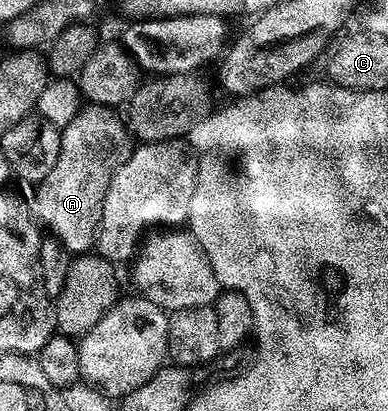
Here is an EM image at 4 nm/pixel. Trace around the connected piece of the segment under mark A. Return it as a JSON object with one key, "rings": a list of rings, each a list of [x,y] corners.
{"rings":[[[88,104],[80,109],[78,116],[62,127],[58,164],[35,187],[35,217],[52,229],[51,233],[73,256],[87,254],[95,247],[106,188],[110,188],[114,172],[126,164],[134,149],[134,138],[125,119],[116,114],[119,113],[111,106]]]}

